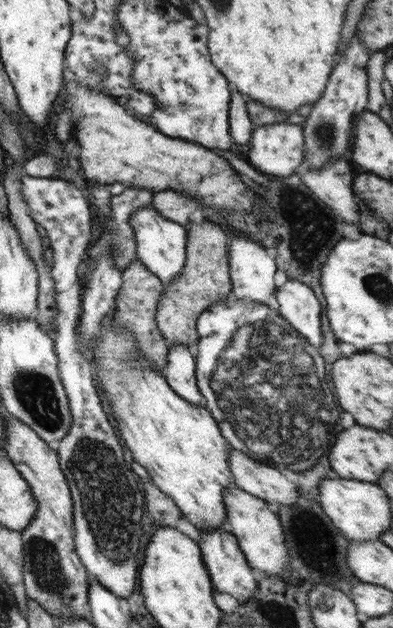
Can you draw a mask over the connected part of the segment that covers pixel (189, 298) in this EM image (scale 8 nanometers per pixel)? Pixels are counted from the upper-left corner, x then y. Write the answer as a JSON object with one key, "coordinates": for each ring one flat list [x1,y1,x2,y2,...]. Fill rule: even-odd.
{"coordinates":[[204,219,201,223,189,223,190,229,187,231,186,242,186,259,181,272,170,283,165,284,164,295,160,296,158,303,158,311,156,311,156,322,158,331,165,337,168,346,178,344,190,345,192,341,199,339,196,325,198,317,208,311,212,305,222,303,224,299,228,299,228,295,232,292,232,282,229,276,229,238,224,227,214,222]]}

